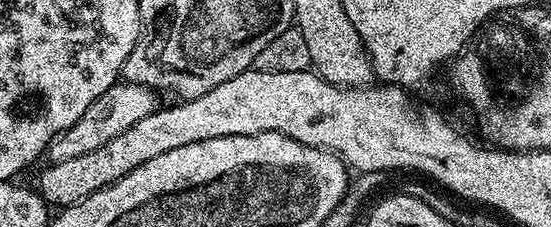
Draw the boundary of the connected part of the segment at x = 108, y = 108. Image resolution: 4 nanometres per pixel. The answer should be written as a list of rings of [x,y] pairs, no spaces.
[[[119,81],[114,83],[88,109],[84,109],[80,119],[68,129],[64,129],[57,137],[50,142],[48,148],[48,159],[51,163],[68,161],[71,157],[80,157],[83,153],[90,153],[92,149],[100,149],[112,141],[120,133],[132,129],[136,121],[148,117],[153,111],[157,111],[160,100],[157,99],[155,88],[145,87],[142,83],[127,83]]]

